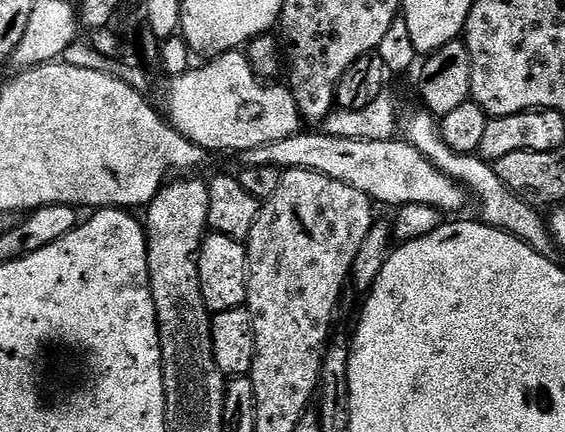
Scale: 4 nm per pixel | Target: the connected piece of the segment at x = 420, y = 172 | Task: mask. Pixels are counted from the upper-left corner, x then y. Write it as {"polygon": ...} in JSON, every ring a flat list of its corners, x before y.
{"polygon":[[300,130,289,138,281,138,277,142,269,142,265,146,257,146,242,153,242,163,248,168,269,166,280,170,313,170,337,182,345,182,345,186,353,186,353,190,361,190,376,205,424,204,430,208,438,208,444,214,450,214,461,211,467,200,469,204,467,189,461,187,453,178,441,174,441,170,437,170,437,166,433,166,433,162,429,162,429,158,422,156,406,139,358,140,333,136,323,130,307,131,311,132]]}

